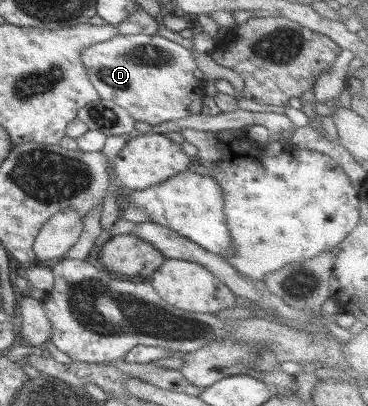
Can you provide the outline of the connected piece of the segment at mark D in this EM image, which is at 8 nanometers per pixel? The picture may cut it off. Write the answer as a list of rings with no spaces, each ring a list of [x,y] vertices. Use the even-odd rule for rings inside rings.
[[[117,34],[107,41],[94,43],[82,49],[79,60],[84,66],[87,78],[96,90],[97,97],[114,102],[114,105],[125,109],[135,121],[142,121],[151,126],[167,121],[175,122],[200,113],[200,110],[209,104],[204,95],[205,79],[202,72],[196,68],[192,52],[158,34]]]

